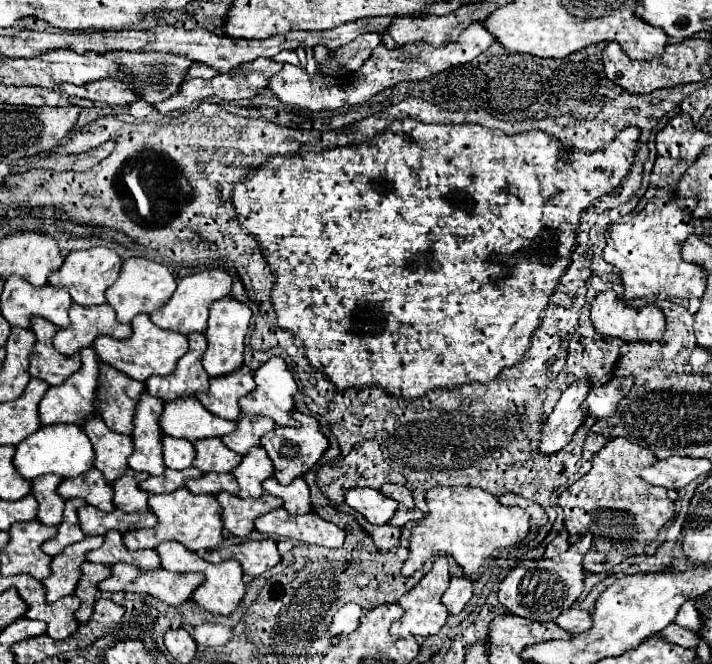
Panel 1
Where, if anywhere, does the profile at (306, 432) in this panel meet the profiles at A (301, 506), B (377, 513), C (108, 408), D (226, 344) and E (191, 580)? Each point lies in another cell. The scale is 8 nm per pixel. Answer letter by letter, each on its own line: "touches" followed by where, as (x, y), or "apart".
A: touches (286, 484)
B: apart
C: apart
D: apart
E: apart

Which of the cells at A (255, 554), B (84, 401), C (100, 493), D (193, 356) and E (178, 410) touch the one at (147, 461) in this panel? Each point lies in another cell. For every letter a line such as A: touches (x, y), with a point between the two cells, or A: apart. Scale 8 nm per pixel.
A: apart
B: apart
C: apart
D: touches (154, 396)
E: touches (159, 419)

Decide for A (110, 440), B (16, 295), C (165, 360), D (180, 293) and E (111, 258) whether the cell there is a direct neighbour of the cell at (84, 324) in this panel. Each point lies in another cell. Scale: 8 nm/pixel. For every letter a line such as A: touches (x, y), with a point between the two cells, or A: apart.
A: apart
B: touches (68, 318)
C: touches (113, 336)
D: apart
E: touches (88, 305)

